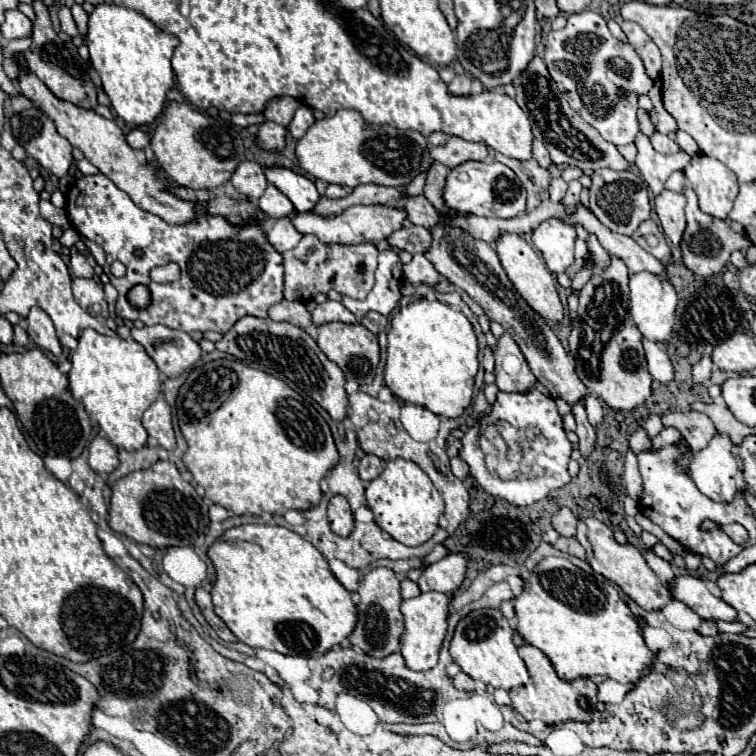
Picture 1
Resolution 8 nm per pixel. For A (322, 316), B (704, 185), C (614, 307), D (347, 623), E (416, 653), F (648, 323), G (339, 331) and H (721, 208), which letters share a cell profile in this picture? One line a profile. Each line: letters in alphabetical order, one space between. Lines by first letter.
A
B H
C
D
E
F
G

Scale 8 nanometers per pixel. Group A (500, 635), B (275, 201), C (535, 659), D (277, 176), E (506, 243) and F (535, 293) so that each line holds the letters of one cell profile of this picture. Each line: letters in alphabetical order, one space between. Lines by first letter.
A
B
C
D
E F

